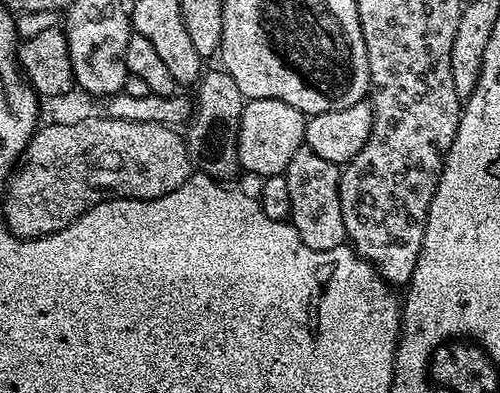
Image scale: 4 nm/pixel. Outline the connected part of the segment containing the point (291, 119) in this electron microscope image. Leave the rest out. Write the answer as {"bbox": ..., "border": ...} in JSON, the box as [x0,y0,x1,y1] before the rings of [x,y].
{"bbox":[237,98,307,179],"border":[[[250,98],[245,103],[241,119],[237,125],[237,151],[239,167],[249,174],[258,174],[258,179],[284,175],[291,156],[295,156],[305,146],[305,124],[307,115],[299,108],[283,100],[270,98]]]}

